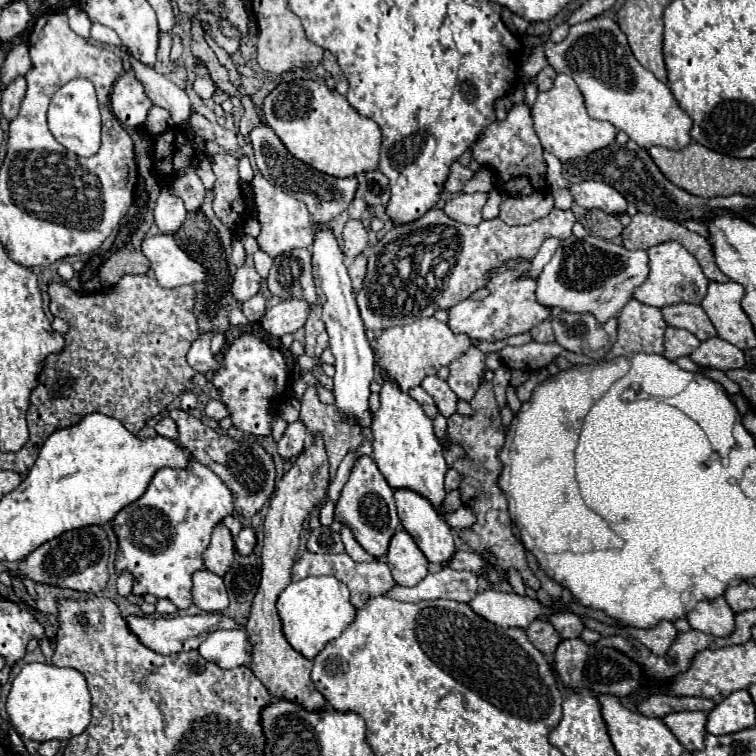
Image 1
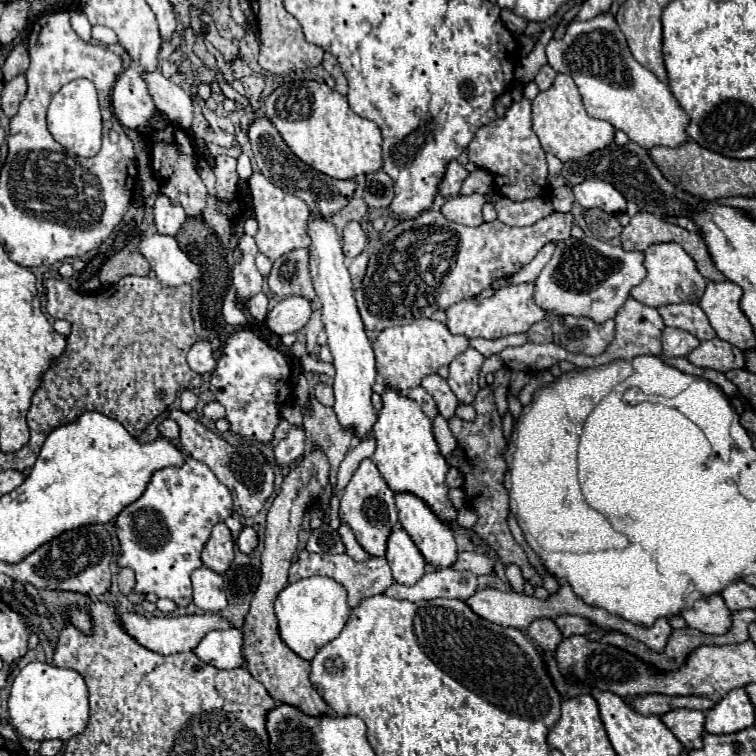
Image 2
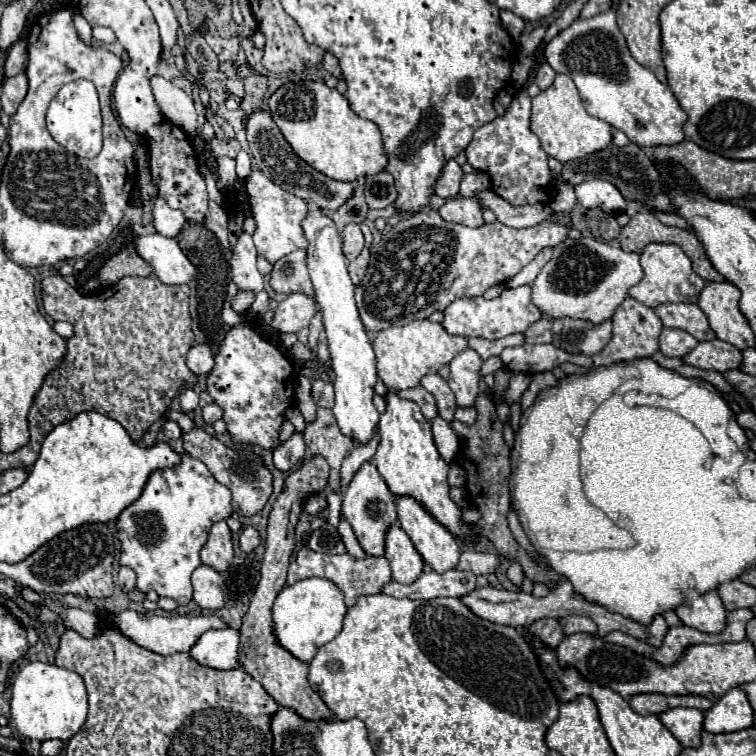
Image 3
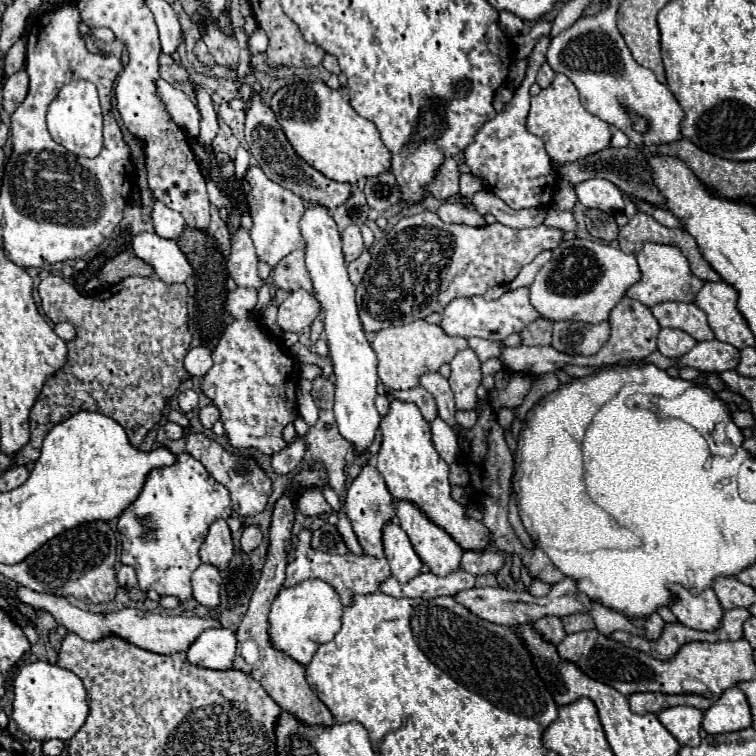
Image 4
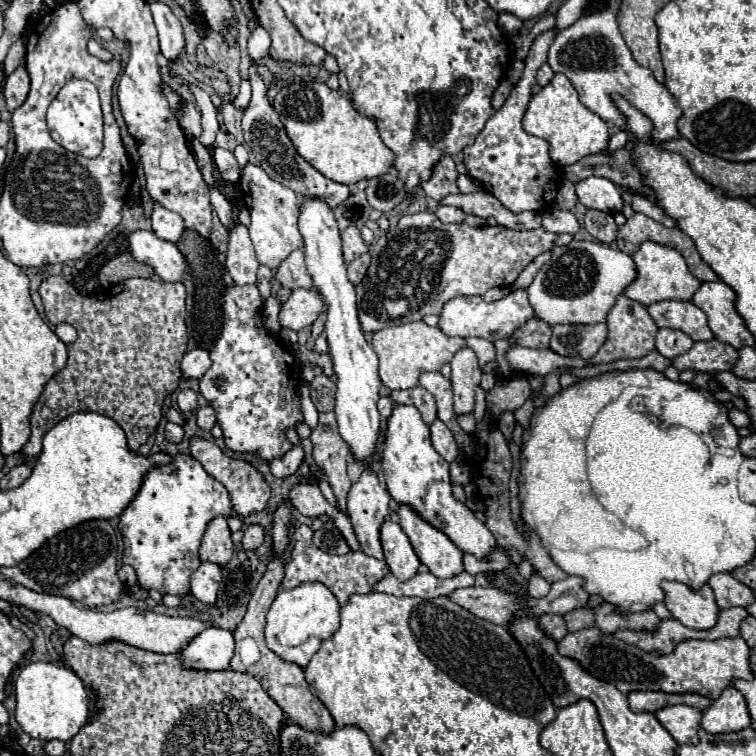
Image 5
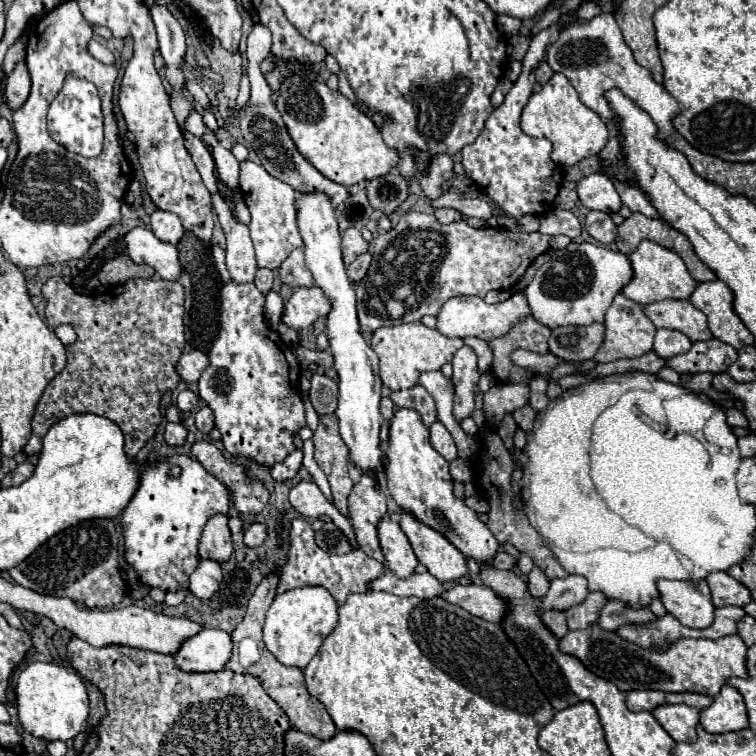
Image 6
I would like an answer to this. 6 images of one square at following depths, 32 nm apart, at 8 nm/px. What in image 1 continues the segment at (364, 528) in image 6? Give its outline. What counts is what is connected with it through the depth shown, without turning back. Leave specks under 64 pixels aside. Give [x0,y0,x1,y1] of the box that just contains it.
[336,456,400,558]

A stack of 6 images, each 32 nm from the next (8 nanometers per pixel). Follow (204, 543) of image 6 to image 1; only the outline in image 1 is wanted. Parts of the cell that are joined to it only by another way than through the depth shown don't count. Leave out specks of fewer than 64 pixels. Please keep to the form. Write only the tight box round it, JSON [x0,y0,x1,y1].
[204,522,234,576]

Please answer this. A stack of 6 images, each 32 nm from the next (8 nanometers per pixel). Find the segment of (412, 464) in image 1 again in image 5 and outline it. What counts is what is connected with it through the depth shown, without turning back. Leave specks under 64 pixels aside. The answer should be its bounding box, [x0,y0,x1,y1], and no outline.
[380,406,496,558]

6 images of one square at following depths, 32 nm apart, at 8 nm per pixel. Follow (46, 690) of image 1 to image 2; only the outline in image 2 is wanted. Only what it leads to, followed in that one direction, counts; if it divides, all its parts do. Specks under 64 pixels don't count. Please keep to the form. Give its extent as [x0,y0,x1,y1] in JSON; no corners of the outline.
[8,662,88,742]

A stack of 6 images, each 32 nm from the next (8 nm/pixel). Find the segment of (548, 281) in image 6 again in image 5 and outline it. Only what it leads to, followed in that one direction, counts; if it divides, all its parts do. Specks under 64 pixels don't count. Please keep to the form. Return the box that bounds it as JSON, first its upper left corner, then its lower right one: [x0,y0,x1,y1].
[526,240,636,324]

